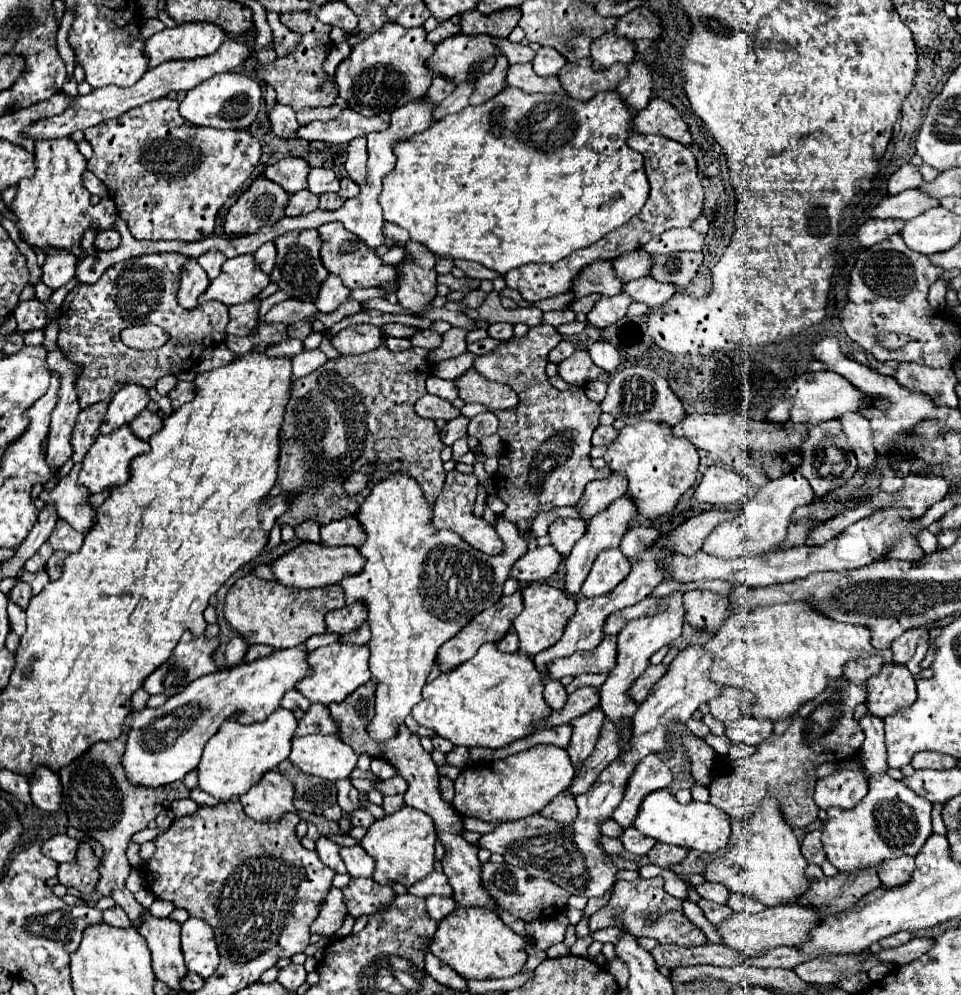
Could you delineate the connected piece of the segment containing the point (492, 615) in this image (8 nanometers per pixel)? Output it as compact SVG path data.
M516 591L514 595L502 597L496 605L492 605L490 609L482 611L480 615L476 615L474 621L470 621L460 633L456 633L450 641L446 641L446 643L438 649L434 661L436 661L438 669L440 669L440 673L448 673L448 671L452 671L454 667L466 663L466 661L478 651L480 645L484 645L484 643L498 643L498 641L508 633L508 629L512 627L512 619L514 619L516 615L520 615L520 611L522 611L522 595L520 595L520 591Z

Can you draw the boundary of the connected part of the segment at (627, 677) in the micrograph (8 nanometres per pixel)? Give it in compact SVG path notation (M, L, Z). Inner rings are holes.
M680 591L664 597L664 611L654 617L642 617L636 621L630 621L622 633L618 633L618 657L616 657L616 667L608 673L606 683L600 687L600 707L614 725L626 723L627 727L623 729L619 740L620 755L631 747L631 738L633 735L632 719L634 709L638 709L638 703L630 697L630 685L646 671L650 665L650 657L664 645L670 645L674 639L680 637L682 633L682 621L684 621L684 605L682 605L682 595Z

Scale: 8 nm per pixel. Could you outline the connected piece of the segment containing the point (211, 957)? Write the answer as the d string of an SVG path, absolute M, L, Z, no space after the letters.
M188 919L182 925L180 947L186 969L200 975L202 979L208 979L220 963L214 931L202 919Z

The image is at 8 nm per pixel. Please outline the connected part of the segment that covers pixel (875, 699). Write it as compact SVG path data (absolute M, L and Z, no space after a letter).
M884 663L880 673L866 681L866 693L870 713L884 719L916 701L914 675L904 665Z

